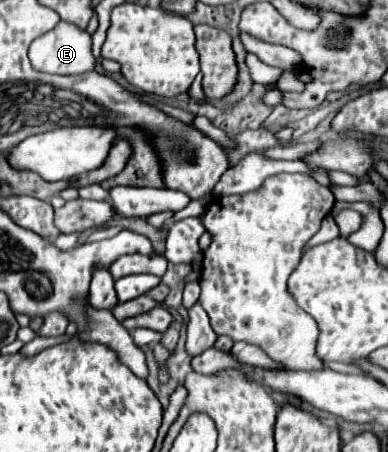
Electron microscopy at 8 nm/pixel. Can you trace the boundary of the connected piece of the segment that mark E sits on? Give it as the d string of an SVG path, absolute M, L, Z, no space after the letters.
M59 21L51 31L37 37L29 47L29 59L35 71L55 73L55 75L81 75L95 71L95 57L91 51L91 35L85 29L77 29L67 21Z

